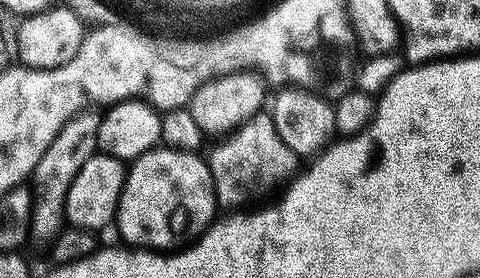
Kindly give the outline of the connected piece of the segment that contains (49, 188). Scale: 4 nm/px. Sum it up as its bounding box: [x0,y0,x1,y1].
[31,108,102,240]

